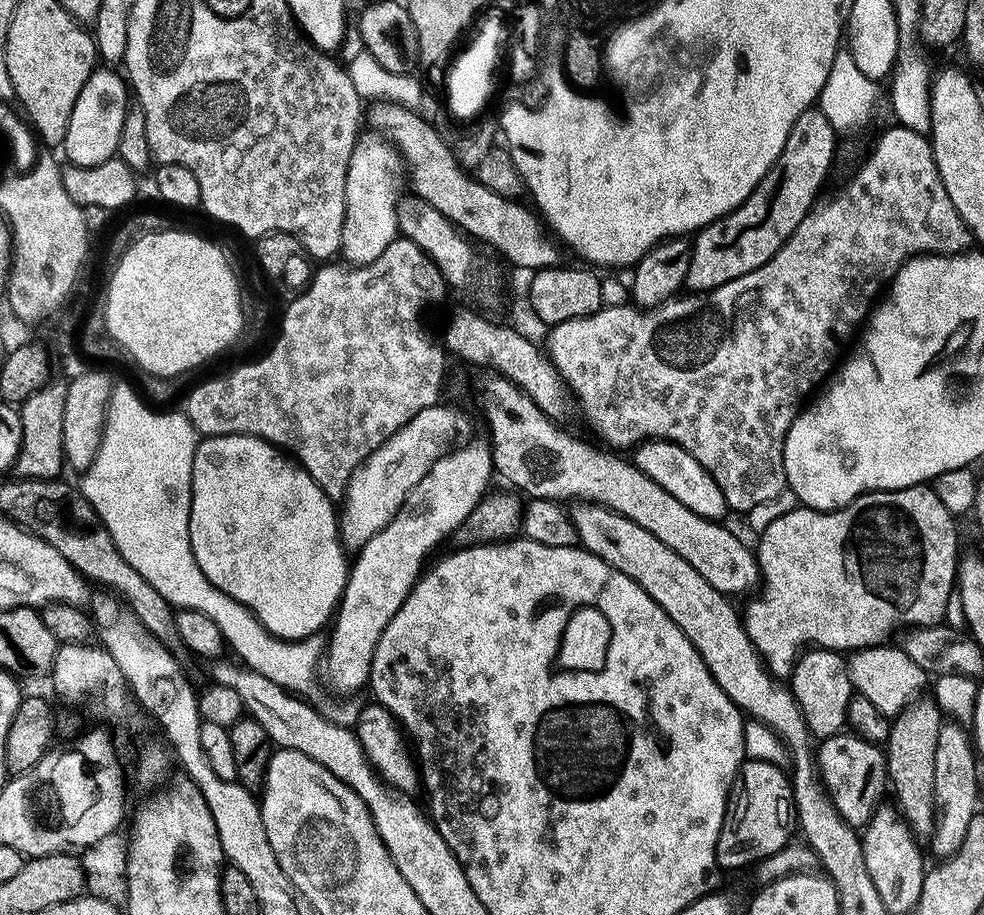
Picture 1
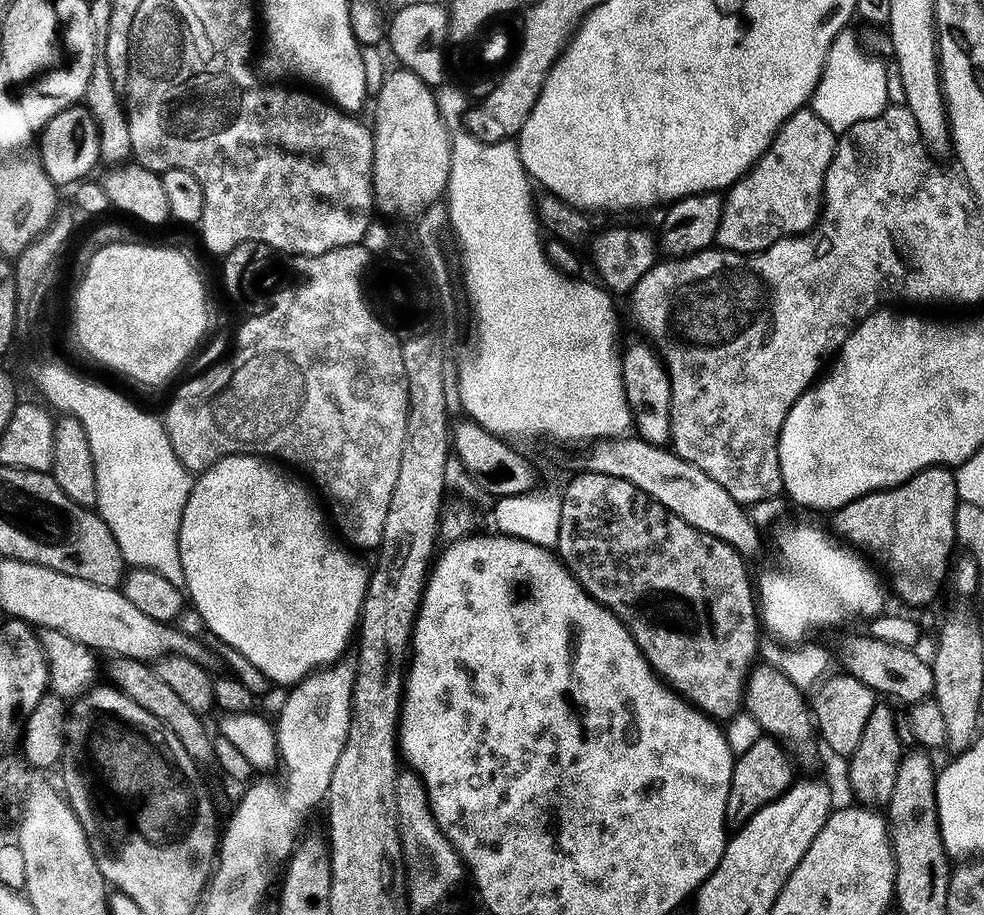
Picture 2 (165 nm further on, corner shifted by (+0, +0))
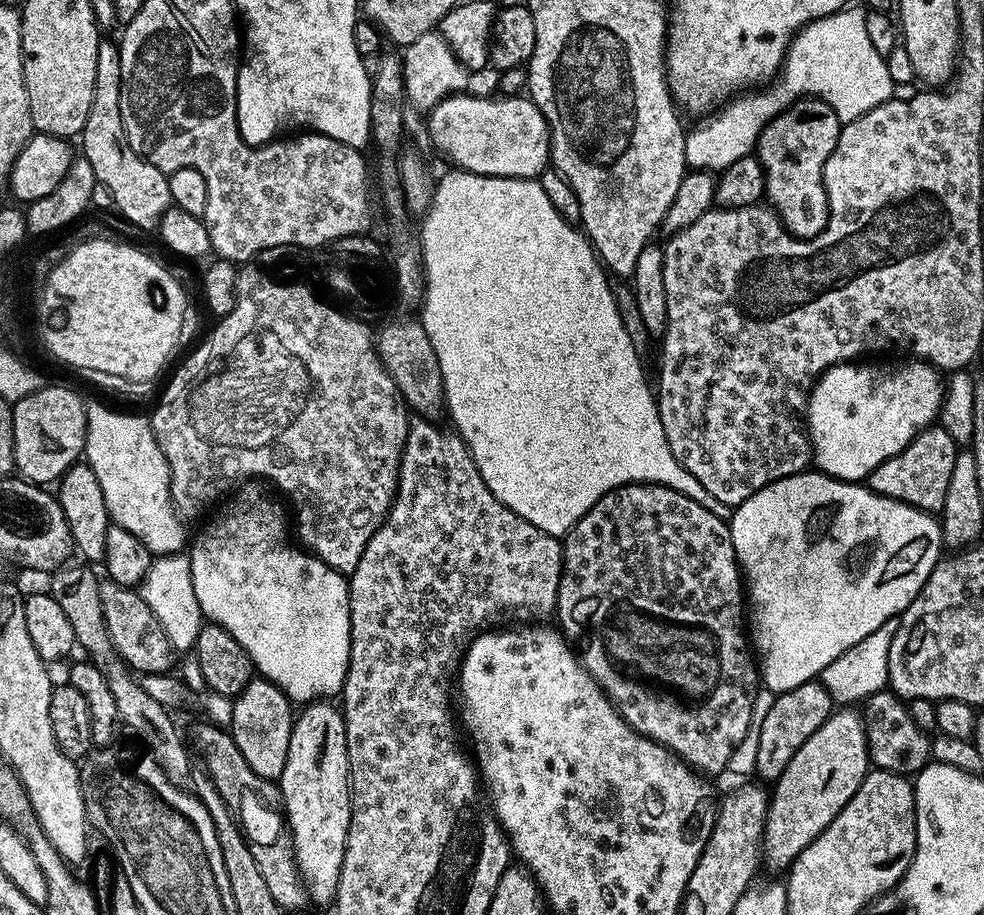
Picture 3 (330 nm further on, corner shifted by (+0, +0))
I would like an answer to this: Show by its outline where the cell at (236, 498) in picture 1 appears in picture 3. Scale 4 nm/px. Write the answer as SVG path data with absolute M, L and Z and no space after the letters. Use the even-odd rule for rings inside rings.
M244 492L221 516L216 516L196 536L192 544L192 552L188 556L190 570L193 574L194 595L198 600L203 615L211 623L221 624L231 636L246 650L252 659L252 667L263 679L277 684L288 695L289 700L300 706L323 701L325 698L336 698L341 695L344 679L348 673L350 658L350 602L348 601L348 582L343 572L335 572L329 564L322 563L317 556L307 550L301 550L295 543L288 541L290 536L290 516L284 513L284 508L276 500L263 496L260 492Z

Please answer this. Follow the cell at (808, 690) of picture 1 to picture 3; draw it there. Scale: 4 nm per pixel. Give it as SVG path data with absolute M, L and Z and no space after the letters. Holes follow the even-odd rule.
M883 690L869 696L862 708L864 733L868 739L868 759L881 772L915 774L930 760L930 736L923 732L908 712L908 704L895 692Z

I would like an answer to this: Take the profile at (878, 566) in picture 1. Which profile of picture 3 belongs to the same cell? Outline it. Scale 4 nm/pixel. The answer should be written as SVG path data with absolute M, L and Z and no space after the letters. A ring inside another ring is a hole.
M929 426L894 458L879 464L866 478L867 487L880 496L901 500L923 512L939 513L946 502L946 492L950 490L957 451L958 445L944 427Z

